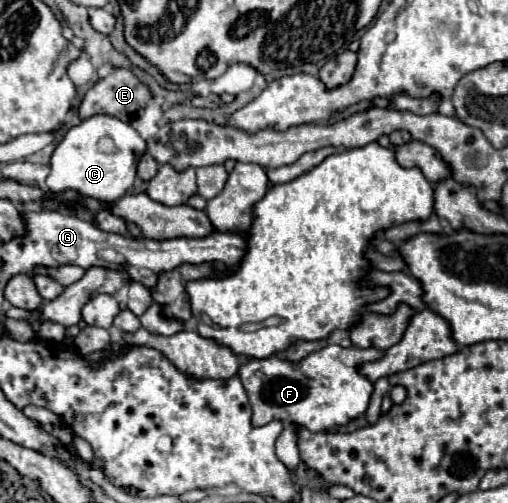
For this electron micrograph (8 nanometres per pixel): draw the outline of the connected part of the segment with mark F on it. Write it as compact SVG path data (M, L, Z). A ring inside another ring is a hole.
M329 344L319 352L305 356L299 362L287 362L275 354L269 358L249 358L239 366L239 378L249 394L253 410L253 426L263 426L271 420L299 424L311 432L325 432L335 426L347 424L351 418L361 416L373 394L373 384L357 372L357 366L381 358L377 348L341 348Z

